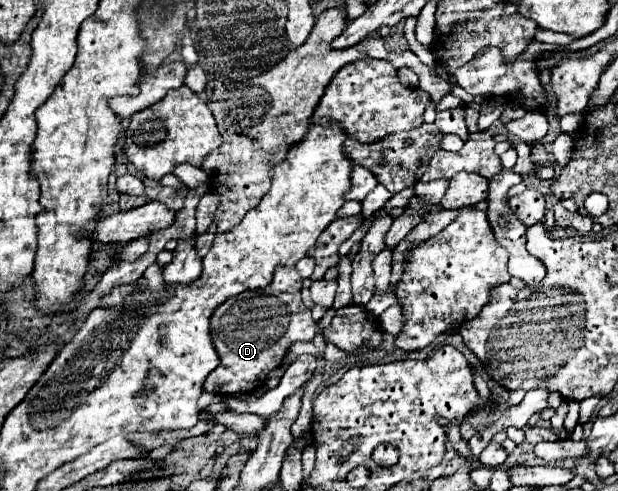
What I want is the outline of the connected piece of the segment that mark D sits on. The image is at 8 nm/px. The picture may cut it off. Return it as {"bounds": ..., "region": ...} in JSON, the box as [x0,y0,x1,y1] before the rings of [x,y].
{"bounds":[206,266,316,396],"region":[[[278,266],[272,282],[264,290],[256,290],[250,298],[228,298],[210,318],[210,336],[218,352],[220,364],[206,378],[206,392],[230,396],[248,394],[260,388],[268,374],[278,368],[296,340],[312,340],[316,322],[300,298],[302,278],[294,266]]]}

